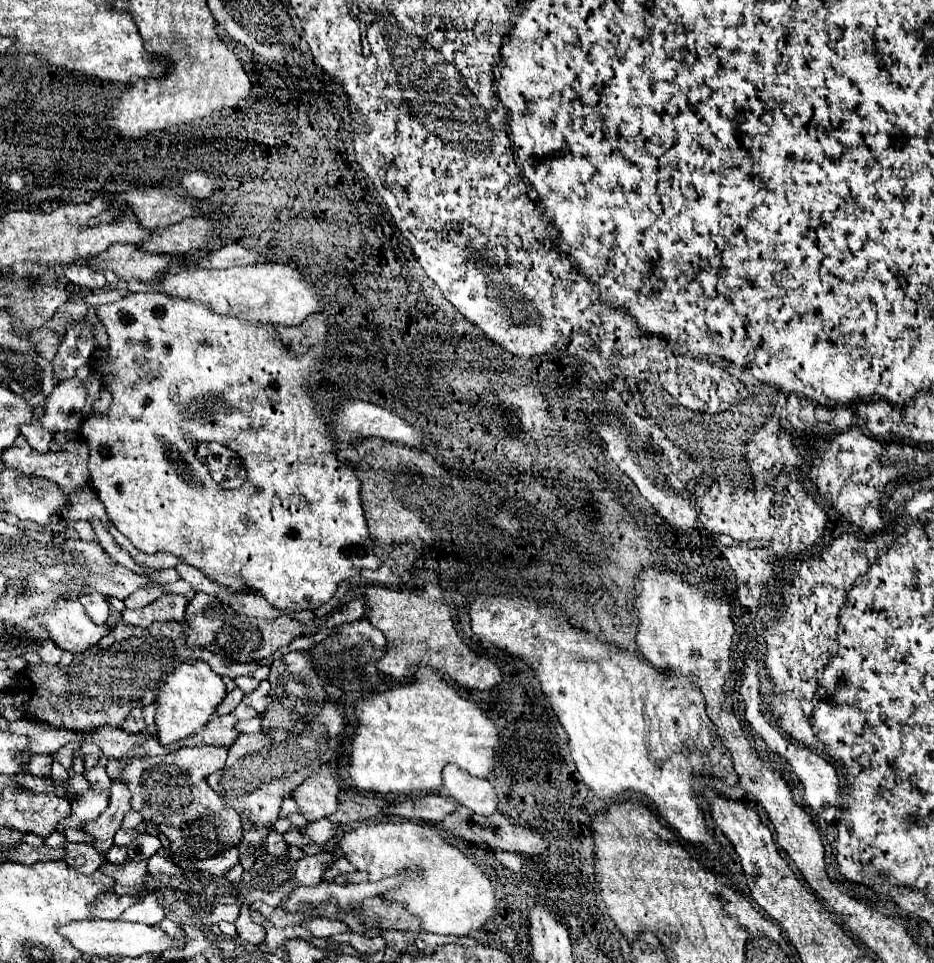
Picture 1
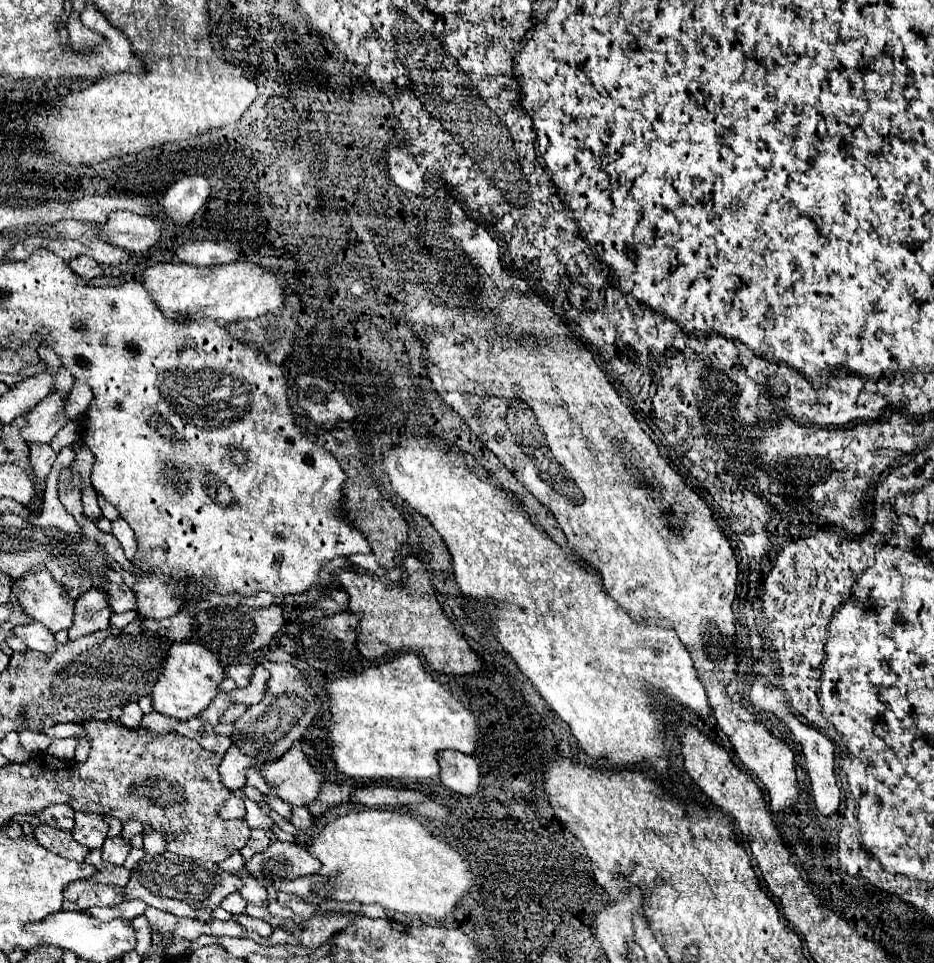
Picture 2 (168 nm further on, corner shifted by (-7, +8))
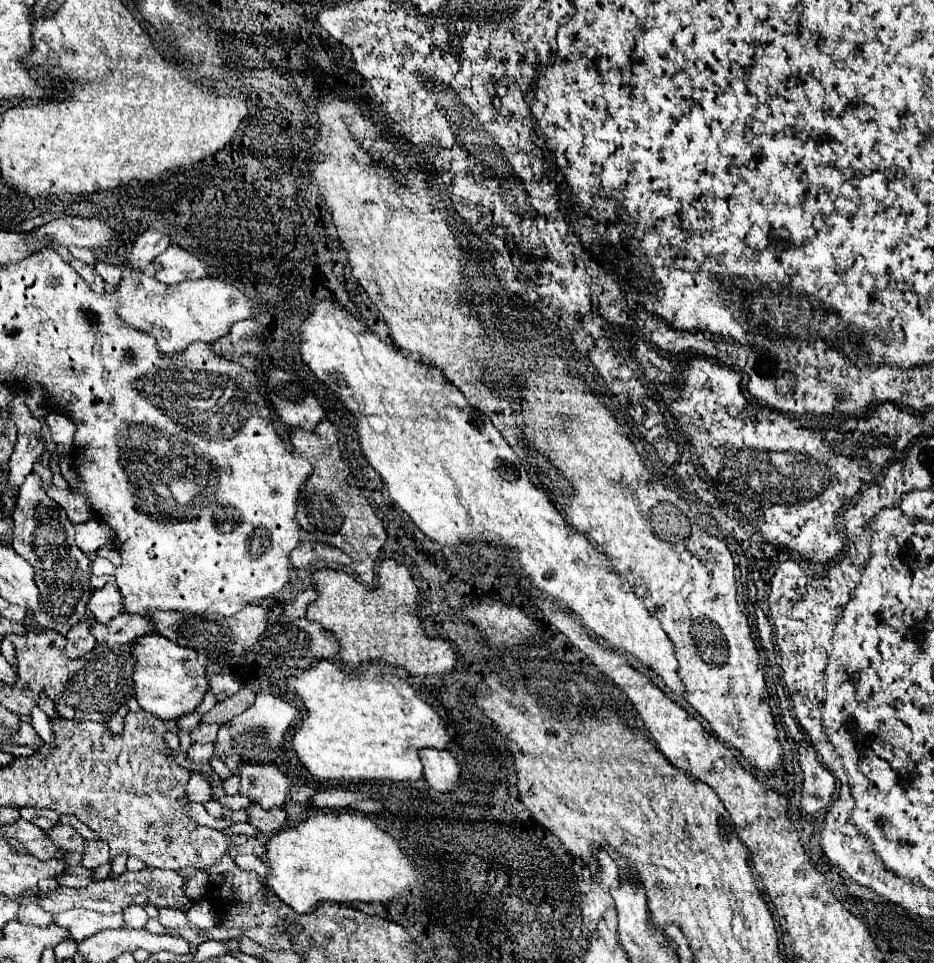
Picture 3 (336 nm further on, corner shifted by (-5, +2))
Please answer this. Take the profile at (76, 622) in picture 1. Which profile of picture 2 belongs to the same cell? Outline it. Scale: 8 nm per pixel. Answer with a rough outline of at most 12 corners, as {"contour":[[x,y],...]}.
{"contour":[[47,570],[11,578],[21,608],[51,632],[69,630],[73,602]]}

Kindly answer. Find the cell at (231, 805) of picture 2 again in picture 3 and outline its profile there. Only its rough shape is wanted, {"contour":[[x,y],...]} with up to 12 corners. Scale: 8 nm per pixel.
{"contour":[[198,771],[187,784],[189,800],[204,805],[212,799],[209,782]]}

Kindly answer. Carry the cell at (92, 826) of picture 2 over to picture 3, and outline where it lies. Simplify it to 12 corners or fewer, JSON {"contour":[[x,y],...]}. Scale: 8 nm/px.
{"contour":[[73,826],[47,832],[57,846],[83,854],[85,838]]}

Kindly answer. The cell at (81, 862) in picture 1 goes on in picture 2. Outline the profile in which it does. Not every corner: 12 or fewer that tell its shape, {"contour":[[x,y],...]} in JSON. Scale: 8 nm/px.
{"contour":[[47,824],[33,828],[43,848],[67,860],[83,862],[87,848],[71,832]]}

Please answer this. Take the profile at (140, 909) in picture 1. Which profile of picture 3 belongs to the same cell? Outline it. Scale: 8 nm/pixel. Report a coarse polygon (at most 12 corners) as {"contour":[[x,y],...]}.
{"contour":[[73,908],[55,914],[77,942],[125,926],[123,914]]}

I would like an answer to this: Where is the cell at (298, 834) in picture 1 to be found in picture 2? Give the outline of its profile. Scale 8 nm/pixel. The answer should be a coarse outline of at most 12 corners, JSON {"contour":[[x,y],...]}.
{"contour":[[245,800],[249,828],[271,828],[273,820],[253,800]]}

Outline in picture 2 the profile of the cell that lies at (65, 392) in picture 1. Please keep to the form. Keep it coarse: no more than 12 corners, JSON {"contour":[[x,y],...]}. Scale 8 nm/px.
{"contour":[[53,392],[25,418],[23,440],[49,444],[69,420]]}

